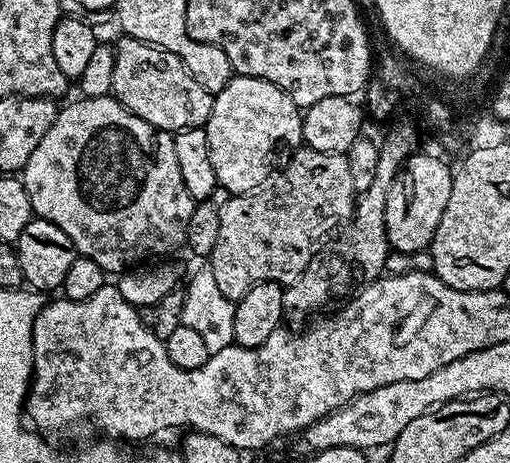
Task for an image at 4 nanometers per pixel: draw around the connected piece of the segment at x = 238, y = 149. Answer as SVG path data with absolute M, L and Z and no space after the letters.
M238 74L232 75L230 82L220 92L214 93L214 98L213 110L209 114L205 127L215 183L229 194L252 192L272 175L276 167L275 151L278 148L294 150L303 144L303 112L293 102L293 98L289 98L285 90L273 86L273 82Z

